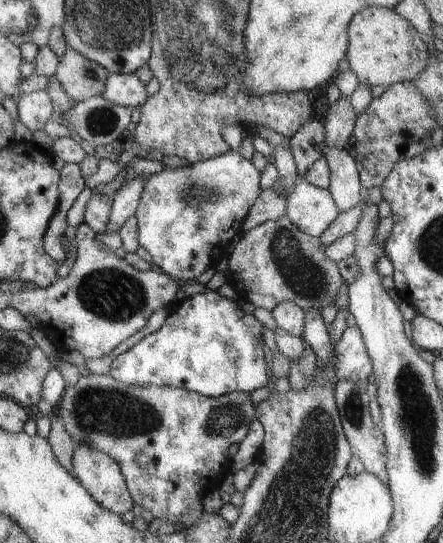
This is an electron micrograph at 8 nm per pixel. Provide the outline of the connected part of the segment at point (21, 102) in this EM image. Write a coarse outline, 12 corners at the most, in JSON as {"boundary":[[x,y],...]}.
{"boundary":[[45,89],[22,93],[20,121],[32,133],[44,130],[54,113]]}

